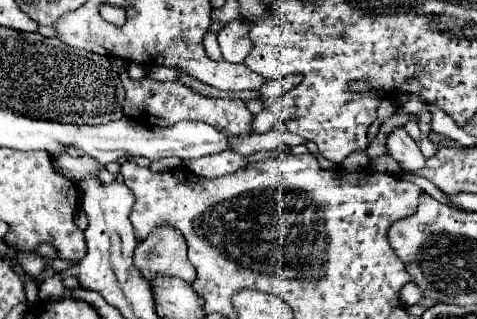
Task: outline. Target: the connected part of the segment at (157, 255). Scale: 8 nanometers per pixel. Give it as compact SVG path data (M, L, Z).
M172 227L156 229L136 247L134 267L146 281L152 281L156 275L180 277L184 281L194 281L196 277L196 269L186 257L186 241Z

